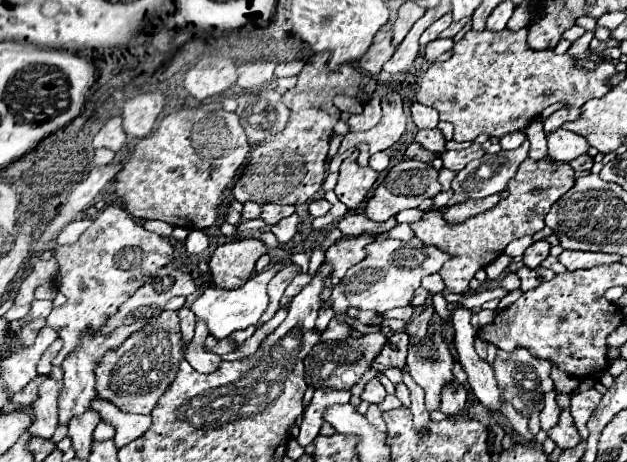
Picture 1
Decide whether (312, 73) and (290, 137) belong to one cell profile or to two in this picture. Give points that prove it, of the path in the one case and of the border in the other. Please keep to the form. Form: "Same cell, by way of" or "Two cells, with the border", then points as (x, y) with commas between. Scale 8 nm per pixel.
Same cell, by way of (304, 105)

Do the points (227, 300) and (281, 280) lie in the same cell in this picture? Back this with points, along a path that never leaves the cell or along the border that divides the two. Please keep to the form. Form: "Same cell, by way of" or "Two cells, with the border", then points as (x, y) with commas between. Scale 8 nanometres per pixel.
Two cells, with the border (256, 326), (256, 323), (261, 319), (269, 305), (267, 286), (277, 272), (281, 271), (283, 266)

